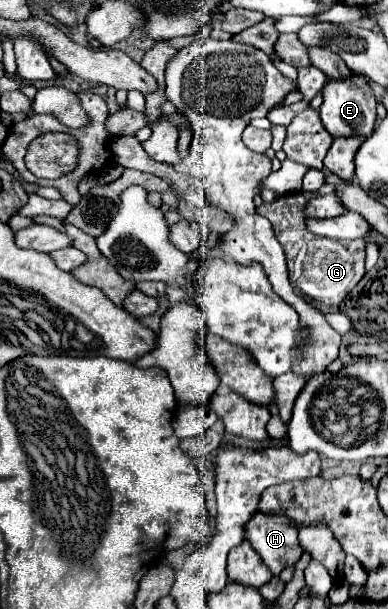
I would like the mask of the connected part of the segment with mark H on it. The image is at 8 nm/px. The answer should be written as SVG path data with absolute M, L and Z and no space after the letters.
M256 512L246 524L246 540L250 540L272 574L280 574L302 556L298 530L286 516L266 516Z

